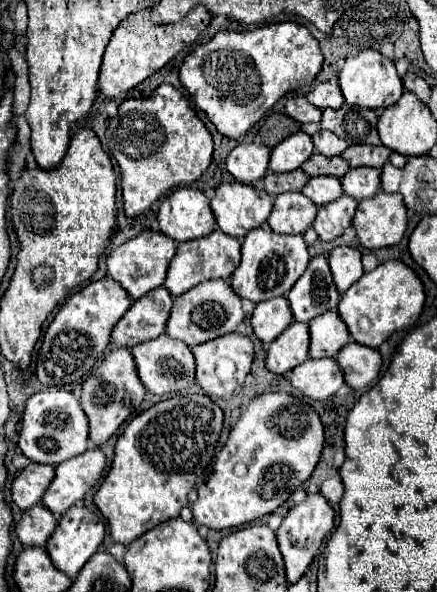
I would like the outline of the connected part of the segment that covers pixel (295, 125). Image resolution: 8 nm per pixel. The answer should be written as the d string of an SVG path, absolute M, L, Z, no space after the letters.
M272 115L272 117L266 117L266 121L258 129L258 133L262 137L262 143L268 145L268 147L278 145L280 141L284 141L288 135L292 135L296 131L300 131L300 123L294 121L288 115Z

